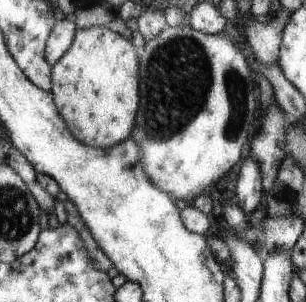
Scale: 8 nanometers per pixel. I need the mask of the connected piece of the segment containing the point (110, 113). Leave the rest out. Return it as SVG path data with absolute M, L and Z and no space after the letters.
M108 26L77 28L70 48L53 64L51 79L54 81L51 93L55 104L76 140L94 148L110 148L131 136L138 118L141 96L138 94L138 54L130 39Z

